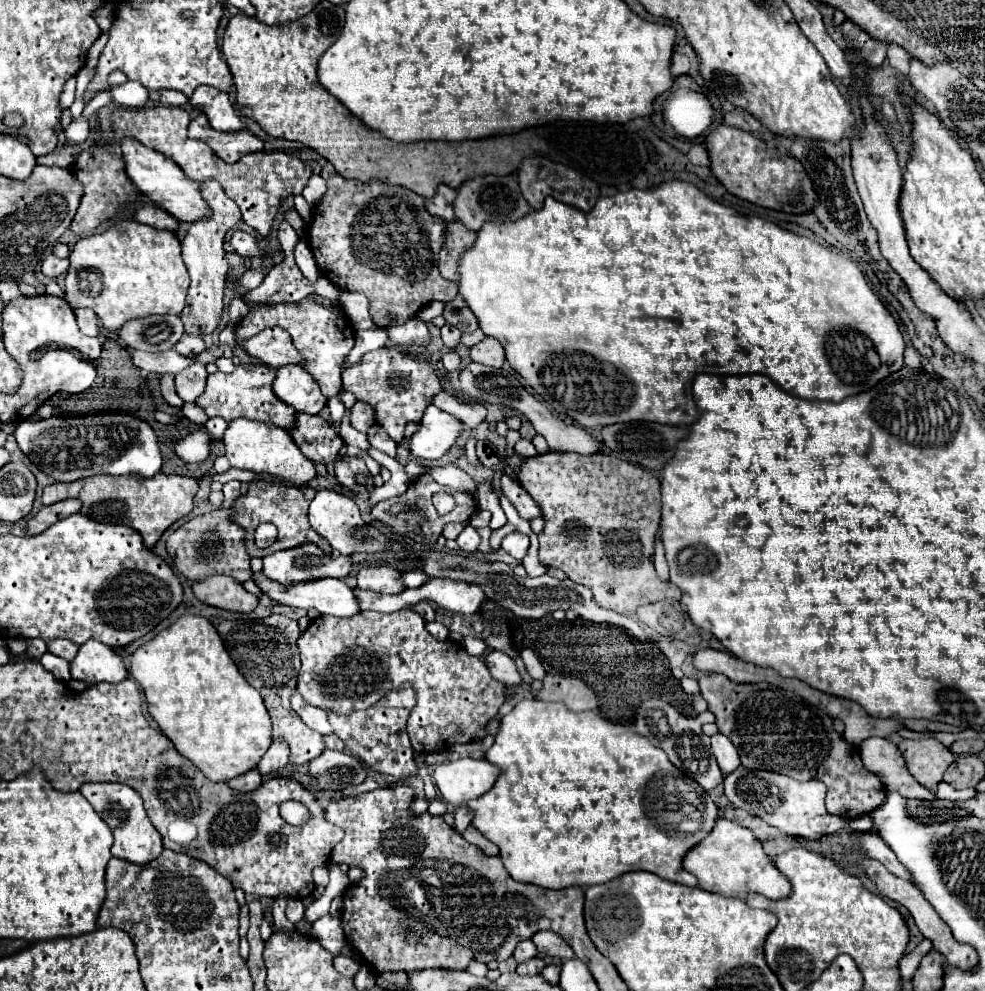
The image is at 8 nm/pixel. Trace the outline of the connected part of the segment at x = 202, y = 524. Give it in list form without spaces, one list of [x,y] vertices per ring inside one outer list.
[[[231,509],[209,511],[205,515],[189,519],[175,533],[171,533],[167,539],[167,553],[183,577],[191,581],[203,581],[211,575],[229,575],[239,583],[245,583],[253,577],[253,571],[249,567],[251,557],[245,549],[245,531],[229,517]]]

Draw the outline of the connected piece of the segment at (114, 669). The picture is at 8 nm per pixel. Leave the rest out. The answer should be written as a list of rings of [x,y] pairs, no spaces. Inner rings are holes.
[[[87,641],[79,647],[77,657],[71,661],[71,677],[91,685],[121,683],[127,679],[127,669],[121,657],[99,641]]]

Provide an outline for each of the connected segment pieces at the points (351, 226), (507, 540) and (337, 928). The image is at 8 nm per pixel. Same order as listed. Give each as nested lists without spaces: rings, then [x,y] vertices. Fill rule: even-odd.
[[[327,163],[321,169],[321,177],[327,181],[327,193],[313,211],[313,225],[307,227],[309,231],[307,243],[313,249],[315,261],[327,279],[331,279],[341,289],[359,291],[367,295],[371,303],[373,321],[379,327],[387,327],[391,323],[403,323],[415,313],[419,313],[421,307],[429,305],[431,301],[443,301],[443,303],[453,301],[453,297],[457,295],[457,283],[443,279],[437,269],[437,257],[445,243],[447,223],[439,217],[433,217],[427,211],[425,199],[421,195],[401,185],[395,187],[383,181],[369,181],[369,183],[361,183],[357,179],[345,181],[331,163]],[[389,313],[395,313],[395,319],[391,319]]]
[[[513,532],[503,538],[501,548],[507,551],[511,557],[521,561],[527,555],[529,549],[529,537],[520,532]]]
[[[325,915],[325,917],[321,917],[319,921],[313,923],[311,937],[317,939],[325,949],[329,949],[335,955],[339,955],[343,945],[345,945],[345,935],[343,935],[341,921],[331,917],[331,915]]]

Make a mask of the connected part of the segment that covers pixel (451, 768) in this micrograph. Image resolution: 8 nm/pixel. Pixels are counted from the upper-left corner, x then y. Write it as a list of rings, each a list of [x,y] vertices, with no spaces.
[[[465,757],[437,765],[433,777],[443,801],[459,807],[487,793],[495,785],[499,773],[501,769],[487,759]]]

